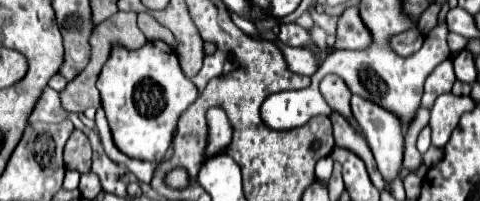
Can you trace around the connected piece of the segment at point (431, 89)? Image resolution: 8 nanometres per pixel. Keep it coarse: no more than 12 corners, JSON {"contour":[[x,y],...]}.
{"contour":[[447,58],[425,80],[421,108],[433,108],[455,82],[453,62]]}

